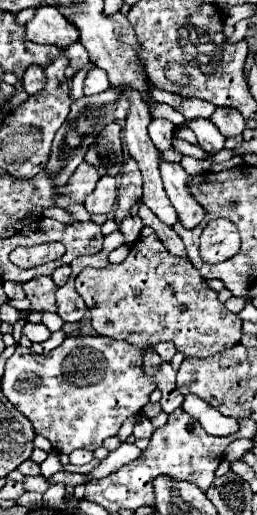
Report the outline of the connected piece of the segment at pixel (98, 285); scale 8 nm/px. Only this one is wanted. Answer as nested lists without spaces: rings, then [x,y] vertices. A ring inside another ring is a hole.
[[[151,234],[151,236],[141,236],[127,260],[123,264],[109,264],[103,270],[95,268],[85,268],[77,278],[75,278],[75,290],[77,294],[85,300],[89,312],[91,312],[91,324],[97,330],[99,336],[107,336],[113,340],[125,340],[129,344],[135,344],[139,348],[151,348],[159,342],[173,342],[175,348],[183,356],[193,356],[193,358],[207,358],[217,352],[223,352],[241,340],[241,318],[233,312],[229,312],[219,300],[217,292],[213,292],[207,282],[195,272],[193,264],[189,260],[171,256],[165,248],[163,242]]]

